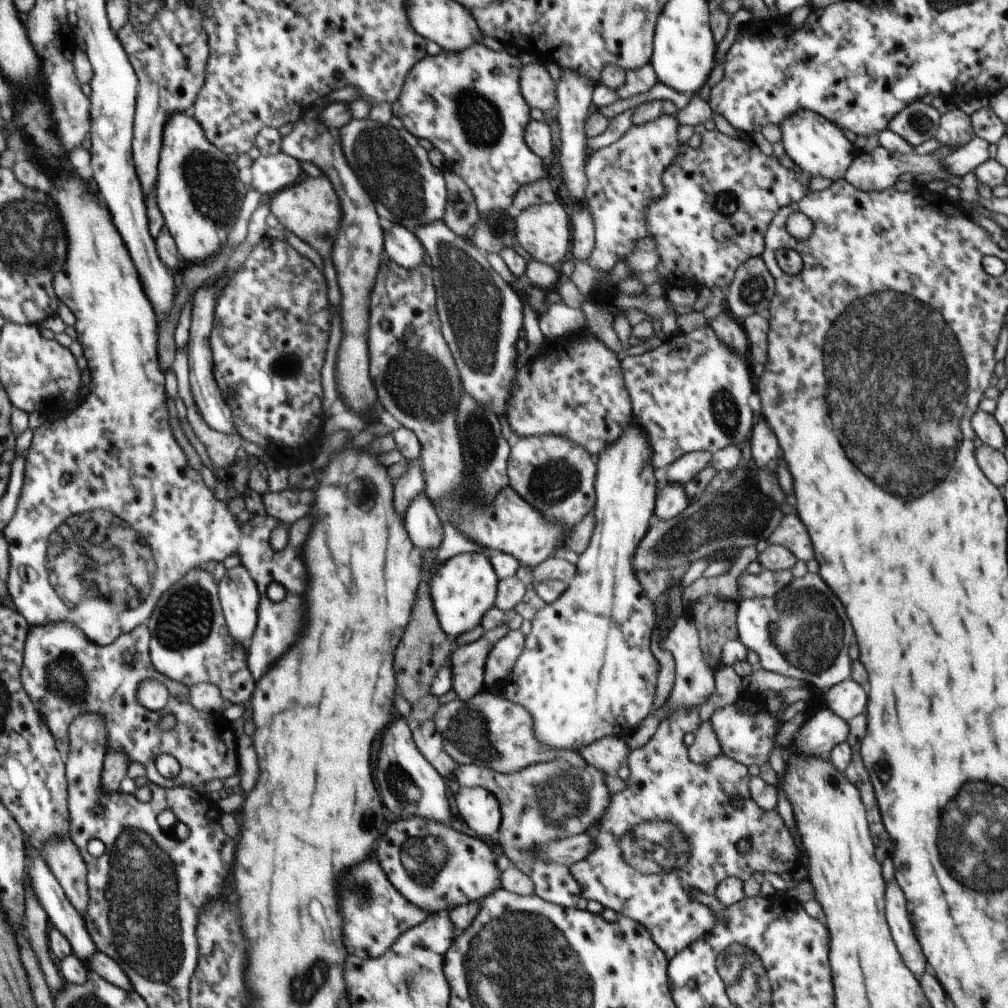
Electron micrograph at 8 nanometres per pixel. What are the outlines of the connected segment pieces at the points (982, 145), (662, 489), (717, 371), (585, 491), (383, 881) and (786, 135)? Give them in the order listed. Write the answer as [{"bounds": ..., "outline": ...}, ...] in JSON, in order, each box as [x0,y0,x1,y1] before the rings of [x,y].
[{"bounds":[943,135,988,177],"outline":[[[974,135],[974,138],[962,146],[957,148],[943,160],[944,168],[952,174],[952,176],[963,177],[968,172],[972,172],[977,166],[980,166],[988,157],[988,140]]]},{"bounds":[654,481,691,520],"outline":[[[658,481],[656,483],[656,500],[654,518],[657,520],[670,520],[684,512],[691,503],[684,492],[684,485],[676,482]]]},{"bounds":[622,324,755,468],"outline":[[[706,324],[689,333],[678,332],[666,336],[662,345],[641,356],[627,356],[622,361],[626,390],[630,393],[636,424],[646,432],[652,448],[652,466],[666,468],[690,452],[704,450],[718,452],[728,446],[743,445],[753,431],[754,414],[748,398],[755,392],[754,374],[750,376],[744,354],[734,354]]]},{"bounds":[507,434,597,528],"outline":[[[542,434],[542,436],[522,436],[511,447],[507,460],[507,474],[512,487],[530,506],[534,506],[538,512],[544,514],[546,520],[558,524],[564,522],[564,526],[572,528],[577,522],[592,510],[596,504],[595,478],[597,466],[595,458],[588,454],[586,448],[574,444],[566,436],[558,434]]]},{"bounds":[338,858,429,959],"outline":[[[368,858],[354,866],[354,870],[348,870],[340,878],[338,894],[344,916],[346,950],[361,959],[382,956],[392,948],[400,934],[418,926],[429,915],[426,909],[410,903],[393,887],[376,858]]]},{"bounds":[779,109,856,181],"outline":[[[802,109],[792,116],[786,116],[779,127],[785,154],[798,168],[810,172],[812,177],[824,176],[833,181],[842,179],[855,159],[856,148],[842,133],[842,129],[812,110]]]}]

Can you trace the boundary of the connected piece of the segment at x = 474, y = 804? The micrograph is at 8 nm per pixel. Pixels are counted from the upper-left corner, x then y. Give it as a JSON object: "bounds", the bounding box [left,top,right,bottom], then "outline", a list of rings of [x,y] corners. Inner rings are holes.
{"bounds":[456,786,502,838],"outline":[[[460,786],[456,796],[458,816],[480,838],[497,837],[502,822],[498,799],[482,787]]]}

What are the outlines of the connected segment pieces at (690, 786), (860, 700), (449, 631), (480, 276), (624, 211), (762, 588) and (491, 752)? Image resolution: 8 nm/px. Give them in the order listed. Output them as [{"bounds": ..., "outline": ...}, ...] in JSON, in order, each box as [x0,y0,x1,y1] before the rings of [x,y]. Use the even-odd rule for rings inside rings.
[{"bounds":[569,706,799,961],"outline":[[[684,706],[684,708],[668,714],[668,716],[660,722],[660,726],[657,726],[654,736],[652,736],[642,748],[630,751],[627,758],[630,776],[626,781],[626,788],[624,788],[622,792],[612,793],[612,796],[610,796],[610,804],[606,806],[604,816],[600,818],[598,824],[594,824],[594,829],[588,831],[593,835],[594,832],[596,832],[596,836],[594,836],[594,840],[592,840],[592,844],[594,844],[592,852],[590,852],[584,860],[579,860],[569,867],[571,875],[576,879],[578,886],[580,886],[582,897],[586,898],[586,900],[596,900],[596,902],[600,902],[604,908],[612,908],[618,915],[626,916],[626,918],[630,918],[630,920],[634,920],[634,922],[638,922],[638,924],[642,924],[642,926],[648,928],[648,934],[650,934],[652,942],[664,952],[668,961],[674,958],[680,950],[684,950],[686,946],[690,946],[690,944],[702,938],[704,934],[708,934],[710,930],[716,926],[714,912],[712,912],[707,905],[703,905],[695,900],[697,893],[702,892],[714,895],[718,884],[728,877],[738,877],[745,880],[752,875],[752,872],[760,872],[760,874],[763,874],[763,872],[774,872],[774,874],[778,875],[784,874],[784,872],[794,874],[799,867],[798,850],[796,844],[794,844],[794,838],[792,838],[792,834],[790,834],[790,829],[784,825],[784,820],[780,817],[778,811],[765,811],[752,800],[750,788],[748,788],[751,775],[746,765],[740,764],[732,760],[732,758],[728,758],[724,753],[718,754],[716,758],[712,758],[708,765],[694,764],[694,762],[688,759],[688,749],[683,738],[688,732],[695,731],[702,722],[700,718],[700,707]],[[738,796],[740,796],[742,802],[744,802],[740,810],[732,806],[732,800],[738,798]],[[741,839],[752,842],[751,848],[746,854],[737,852],[736,844]]]},{"bounds":[823,678,868,721],"outline":[[[852,678],[832,686],[823,696],[826,708],[846,721],[862,714],[866,708],[866,700],[868,700],[866,692]]]},{"bounds":[429,553,499,640],"outline":[[[460,553],[438,567],[429,582],[431,600],[442,630],[452,640],[482,624],[484,614],[495,606],[499,581],[485,554]]]},{"bounds":[414,220,524,416],"outline":[[[436,220],[424,226],[418,226],[414,233],[422,243],[427,262],[433,269],[436,291],[436,308],[441,322],[441,331],[448,343],[455,364],[459,370],[463,390],[470,394],[478,404],[488,408],[498,416],[505,416],[506,404],[510,398],[510,388],[518,374],[518,355],[516,342],[522,330],[524,305],[519,294],[494,270],[486,259],[486,253],[472,244],[470,239],[462,237],[448,228],[444,220]]]},{"bounds":[586,114,679,273],"outline":[[[663,114],[644,126],[632,125],[610,146],[591,151],[586,165],[586,200],[594,220],[595,243],[588,264],[595,270],[610,273],[620,261],[638,250],[636,243],[648,235],[646,208],[665,193],[662,174],[679,153],[676,116]]]},{"bounds":[738,570,794,599],"outline":[[[764,570],[760,574],[755,572],[742,572],[738,576],[738,596],[740,599],[751,599],[754,597],[771,597],[778,594],[785,586],[794,580],[792,571]]]},{"bounds":[433,687,588,774],"outline":[[[487,687],[466,702],[456,697],[440,706],[433,718],[436,730],[444,738],[444,750],[459,765],[475,764],[480,768],[497,771],[498,774],[510,774],[534,764],[564,758],[572,766],[588,768],[584,758],[576,751],[565,748],[556,750],[540,744],[534,736],[534,720],[530,712],[516,702],[490,694]]]}]

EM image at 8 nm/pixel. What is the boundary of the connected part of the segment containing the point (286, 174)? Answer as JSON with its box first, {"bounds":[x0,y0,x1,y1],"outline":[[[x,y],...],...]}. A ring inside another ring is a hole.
{"bounds":[245,152,304,199],"outline":[[[282,152],[272,156],[261,155],[245,174],[249,178],[248,184],[266,199],[296,184],[304,176],[300,163],[297,158]]]}

